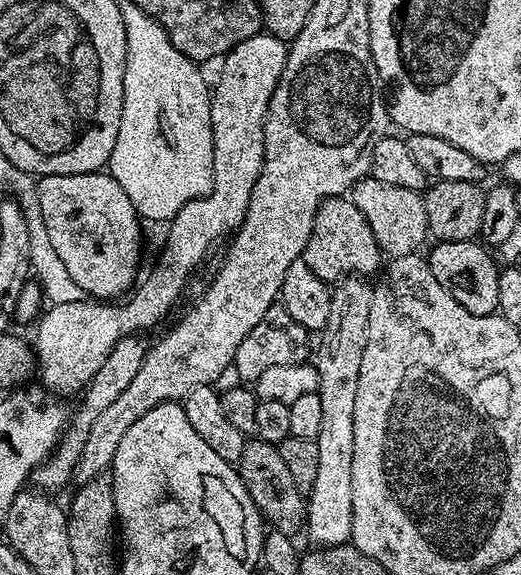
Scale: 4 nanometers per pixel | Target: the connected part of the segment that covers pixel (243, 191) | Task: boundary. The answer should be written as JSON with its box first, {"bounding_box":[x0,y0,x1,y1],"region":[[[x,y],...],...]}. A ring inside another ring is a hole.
{"bounding_box":[34,33,289,396],"region":[[[261,33],[242,41],[223,56],[219,64],[220,76],[216,79],[216,87],[214,83],[210,91],[212,191],[202,199],[192,199],[182,205],[167,224],[164,256],[149,273],[148,280],[120,301],[125,303],[111,305],[85,298],[69,301],[67,305],[51,304],[39,316],[35,324],[34,350],[42,371],[44,367],[43,382],[56,383],[57,396],[83,392],[94,373],[98,373],[102,361],[110,357],[110,349],[114,349],[124,335],[148,333],[151,327],[158,326],[179,301],[192,270],[207,257],[208,250],[219,239],[227,240],[242,225],[246,209],[250,209],[250,193],[254,193],[254,185],[258,185],[264,164],[264,122],[268,106],[288,60],[289,44],[268,34]]]}

